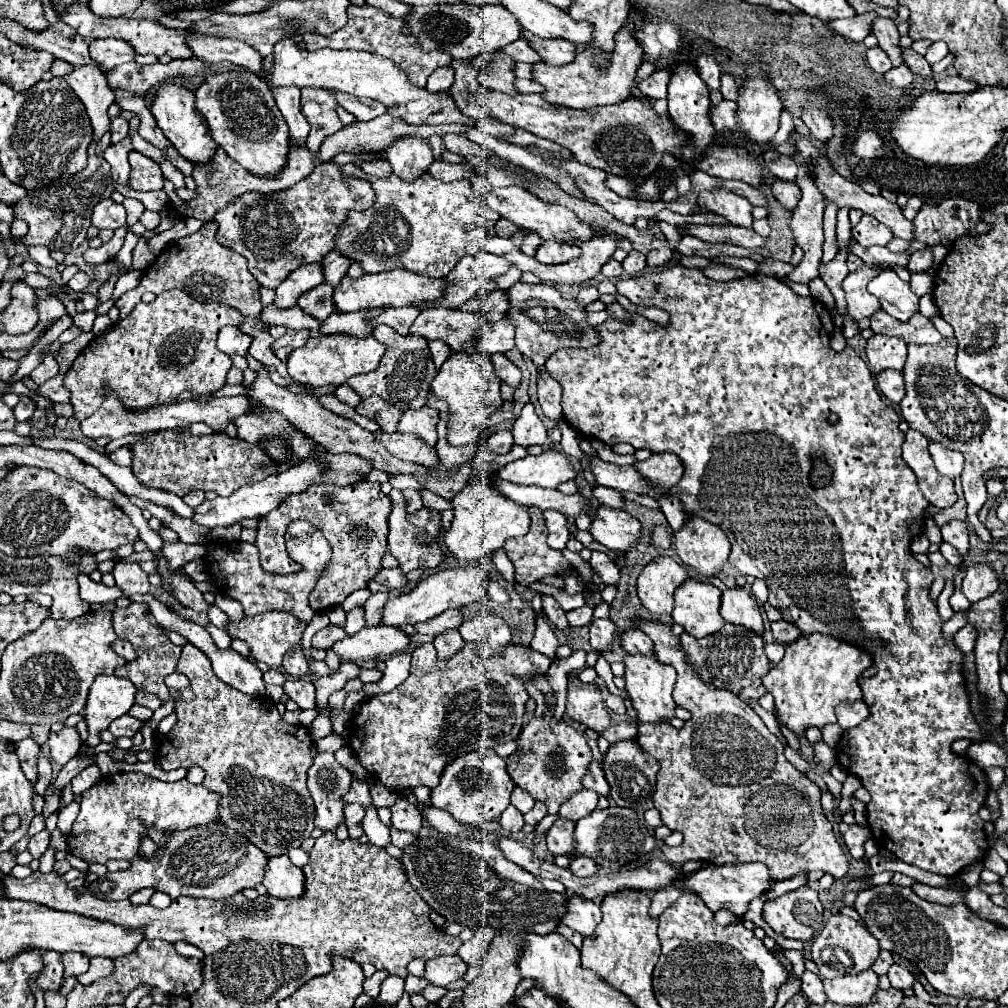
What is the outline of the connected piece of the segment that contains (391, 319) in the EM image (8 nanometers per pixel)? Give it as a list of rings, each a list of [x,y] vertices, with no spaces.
[[[390,307],[386,309],[380,317],[376,317],[376,325],[384,323],[384,325],[390,325],[396,333],[404,335],[404,337],[412,337],[410,333],[410,325],[416,321],[420,311],[416,311],[416,307]]]

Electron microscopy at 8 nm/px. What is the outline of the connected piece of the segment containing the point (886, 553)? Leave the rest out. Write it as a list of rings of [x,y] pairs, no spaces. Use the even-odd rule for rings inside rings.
[[[676,265],[654,269],[640,277],[620,279],[616,283],[616,289],[620,295],[628,297],[634,305],[648,305],[648,307],[654,305],[666,309],[670,313],[670,325],[660,327],[658,323],[648,321],[640,315],[630,315],[632,323],[622,323],[610,317],[602,325],[598,325],[602,337],[600,345],[590,349],[560,349],[552,357],[548,357],[546,369],[562,385],[562,409],[566,423],[572,425],[578,433],[608,445],[630,443],[636,449],[644,447],[650,449],[652,453],[678,455],[680,461],[684,463],[686,473],[680,479],[678,487],[674,489],[674,495],[682,501],[686,515],[696,515],[710,523],[720,525],[720,529],[728,535],[728,541],[732,545],[730,563],[740,573],[762,579],[768,585],[770,589],[768,603],[778,607],[786,621],[798,625],[802,635],[812,633],[834,635],[872,653],[874,665],[858,681],[864,693],[862,699],[870,709],[870,717],[858,727],[844,731],[840,743],[836,745],[836,759],[840,767],[846,773],[856,775],[872,795],[872,801],[866,805],[866,817],[872,837],[880,849],[886,849],[898,859],[916,865],[924,871],[956,877],[964,867],[970,867],[986,857],[988,837],[984,833],[984,821],[980,819],[978,811],[986,803],[990,783],[984,769],[970,767],[974,765],[970,759],[960,757],[952,751],[952,743],[958,739],[968,739],[972,743],[988,741],[990,737],[978,727],[978,721],[974,719],[970,709],[970,697],[964,677],[964,653],[956,649],[954,639],[946,639],[942,635],[942,619],[936,601],[930,599],[930,587],[934,575],[928,567],[918,563],[910,551],[910,541],[914,533],[920,533],[922,529],[928,501],[924,501],[924,495],[918,489],[916,475],[912,473],[912,469],[908,469],[906,461],[902,459],[904,433],[898,429],[900,423],[898,413],[886,401],[882,401],[866,363],[850,347],[846,347],[842,353],[830,349],[830,335],[834,333],[834,323],[826,305],[822,305],[812,297],[800,297],[780,279],[766,275],[746,275],[744,279],[736,281],[710,281],[708,277],[702,275],[700,269],[686,269],[682,265]],[[830,413],[836,413],[840,417],[838,425],[828,423]]]

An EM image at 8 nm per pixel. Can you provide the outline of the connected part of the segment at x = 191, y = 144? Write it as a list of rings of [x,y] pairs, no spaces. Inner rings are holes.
[[[174,83],[162,85],[156,91],[156,97],[154,97],[154,103],[152,103],[152,115],[158,121],[160,129],[164,131],[166,139],[178,149],[178,153],[184,159],[190,159],[194,163],[208,163],[212,159],[212,153],[216,149],[216,143],[210,137],[208,125],[198,115],[196,105],[194,105],[194,93],[188,87],[174,85]]]

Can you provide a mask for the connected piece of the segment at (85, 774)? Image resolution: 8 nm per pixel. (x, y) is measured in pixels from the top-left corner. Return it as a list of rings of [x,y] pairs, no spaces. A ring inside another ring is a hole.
[[[92,765],[92,767],[88,767],[88,769],[84,769],[80,775],[76,775],[72,781],[70,781],[70,785],[72,785],[72,791],[74,793],[82,793],[82,791],[86,791],[86,789],[90,789],[92,785],[96,785],[98,781],[100,781],[100,777],[102,777],[102,773],[100,773],[100,769],[96,767],[96,765]]]

